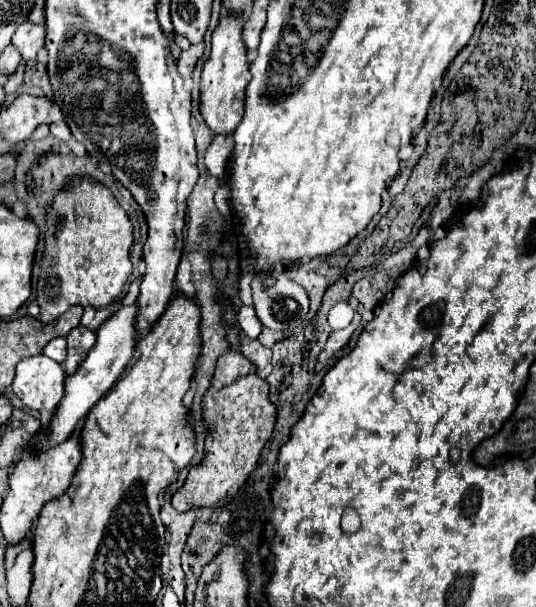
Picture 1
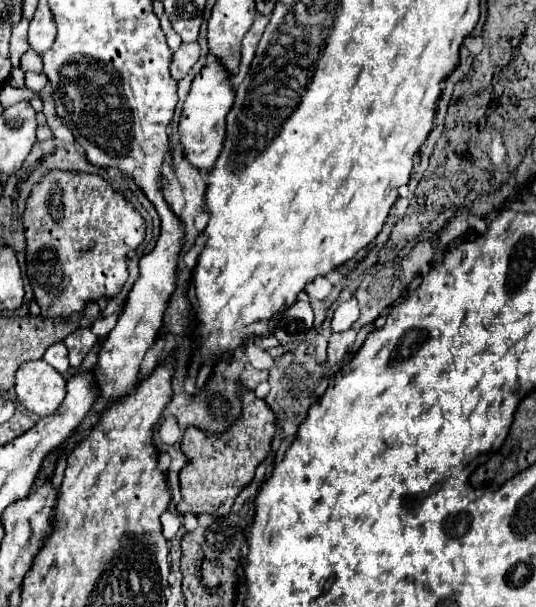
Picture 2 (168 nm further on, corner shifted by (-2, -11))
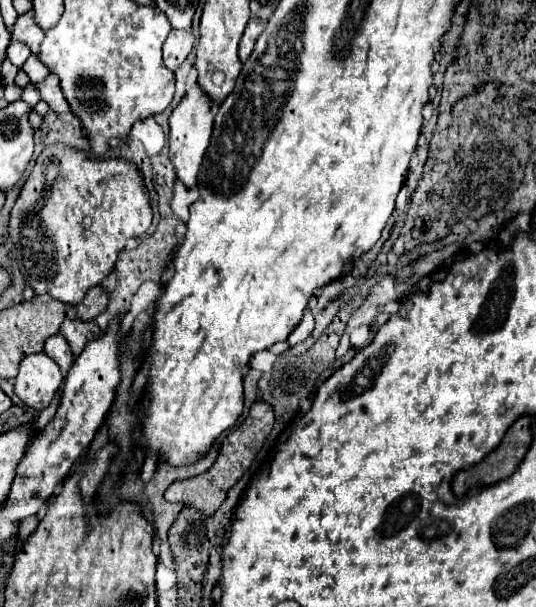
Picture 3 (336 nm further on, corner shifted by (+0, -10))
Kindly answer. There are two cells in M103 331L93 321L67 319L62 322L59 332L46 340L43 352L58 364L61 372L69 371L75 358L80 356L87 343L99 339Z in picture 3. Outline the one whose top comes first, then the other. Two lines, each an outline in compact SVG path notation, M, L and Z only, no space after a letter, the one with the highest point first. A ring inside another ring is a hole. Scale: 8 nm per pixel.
M67 319L62 322L59 333L64 340L70 345L70 349L74 356L80 356L87 343L99 339L103 335L103 331L97 327L93 321L84 322L81 320Z
M59 332L46 340L43 352L48 354L58 364L63 373L69 371L69 368L75 363L76 356L72 354L70 345Z

